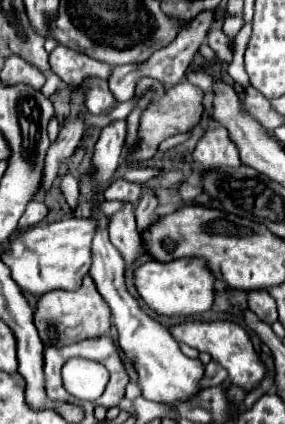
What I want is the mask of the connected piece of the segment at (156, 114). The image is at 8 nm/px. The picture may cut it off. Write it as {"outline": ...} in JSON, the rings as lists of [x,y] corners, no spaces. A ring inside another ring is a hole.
{"outline":[[[187,81],[175,85],[173,89],[169,89],[161,99],[153,101],[147,109],[147,113],[143,113],[141,117],[141,127],[139,127],[139,149],[135,151],[135,157],[131,157],[131,161],[123,161],[123,165],[139,165],[139,161],[147,161],[149,157],[153,157],[157,153],[157,145],[161,141],[165,141],[167,137],[179,135],[179,133],[187,133],[191,131],[203,117],[203,91]]]}

